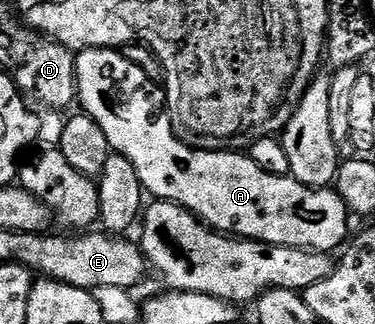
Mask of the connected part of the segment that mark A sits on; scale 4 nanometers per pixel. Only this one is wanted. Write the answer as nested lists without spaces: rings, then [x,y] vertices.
[[[115,47],[109,49],[80,49],[75,53],[75,87],[77,90],[77,101],[78,104],[83,104],[83,107],[81,107],[82,112],[93,118],[97,125],[101,127],[102,131],[104,131],[105,138],[108,140],[110,148],[117,151],[119,155],[124,156],[130,163],[133,163],[133,167],[135,167],[137,171],[137,178],[139,178],[144,190],[146,190],[152,198],[177,203],[183,209],[188,209],[190,213],[194,213],[199,220],[211,226],[212,229],[217,229],[221,233],[234,235],[236,237],[245,237],[249,241],[264,241],[270,245],[285,245],[287,247],[297,247],[298,249],[313,249],[317,253],[331,253],[346,239],[349,210],[346,203],[339,197],[334,188],[313,189],[296,181],[291,175],[279,176],[277,174],[271,174],[269,171],[263,170],[250,155],[243,154],[242,157],[242,152],[239,151],[197,149],[193,145],[188,145],[186,140],[181,139],[179,134],[176,133],[175,128],[171,126],[171,115],[167,112],[166,90],[163,90],[160,86],[158,88],[151,81],[147,82],[146,71],[131,58],[121,53],[124,52],[121,52]]]

